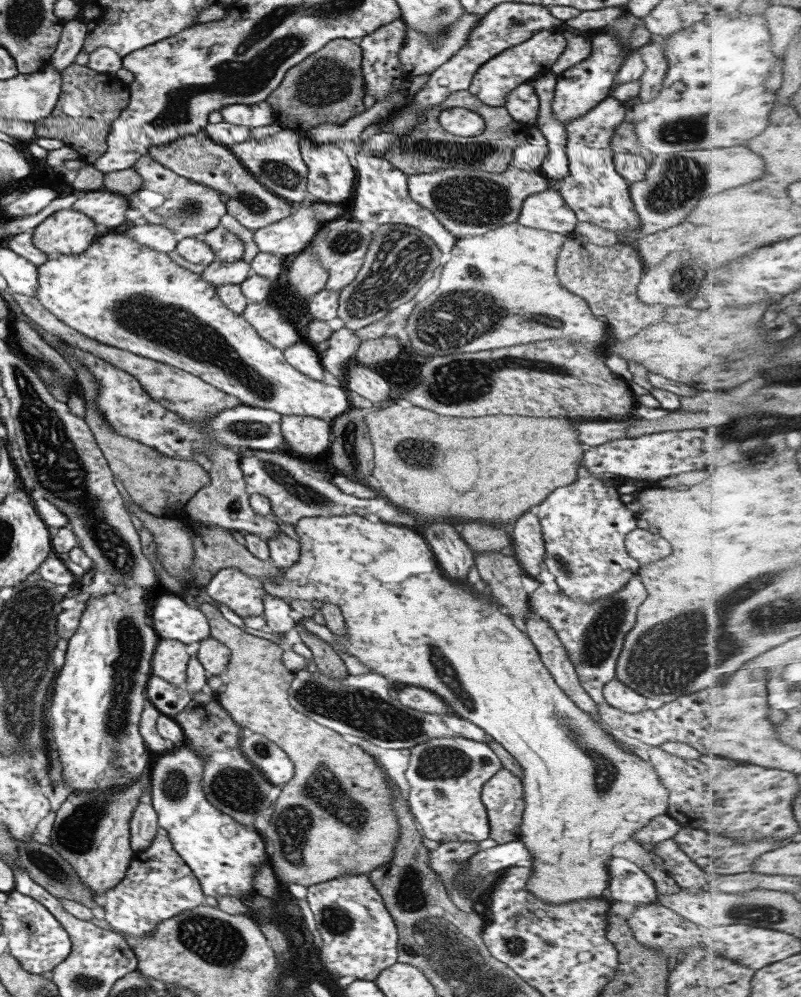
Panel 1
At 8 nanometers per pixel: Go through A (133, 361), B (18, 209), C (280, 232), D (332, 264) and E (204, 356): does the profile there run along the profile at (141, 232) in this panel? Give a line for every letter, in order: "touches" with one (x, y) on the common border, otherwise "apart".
A: apart
B: apart
C: apart
D: apart
E: touches (143, 244)

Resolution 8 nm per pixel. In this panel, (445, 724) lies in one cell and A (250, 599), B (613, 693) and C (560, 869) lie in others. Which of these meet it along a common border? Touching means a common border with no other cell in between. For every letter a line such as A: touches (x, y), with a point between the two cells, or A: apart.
A: apart
B: apart
C: touches (472, 723)

